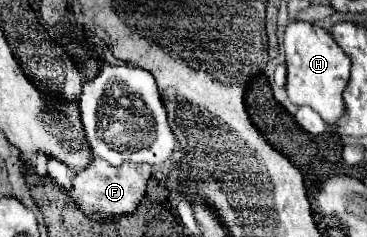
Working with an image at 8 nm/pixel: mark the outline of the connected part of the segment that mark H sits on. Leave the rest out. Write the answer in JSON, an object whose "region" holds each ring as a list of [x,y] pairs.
{"region":[[[292,22],[286,28],[284,34],[284,50],[286,50],[286,66],[288,66],[288,96],[296,106],[310,106],[312,110],[316,110],[322,120],[326,122],[326,126],[330,126],[332,132],[338,132],[338,122],[344,116],[344,100],[342,100],[342,92],[344,86],[348,84],[350,78],[350,58],[340,50],[340,46],[334,42],[334,38],[330,36],[330,32],[318,24],[312,22]]]}

